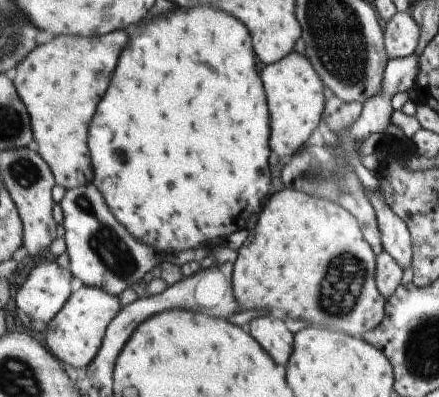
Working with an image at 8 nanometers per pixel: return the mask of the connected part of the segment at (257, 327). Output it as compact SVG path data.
M267 314L250 322L250 334L276 358L286 364L295 349L295 334L280 318Z

